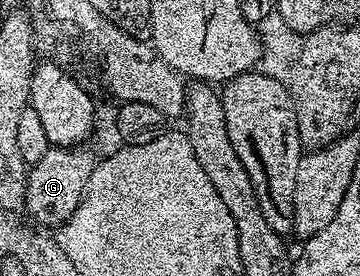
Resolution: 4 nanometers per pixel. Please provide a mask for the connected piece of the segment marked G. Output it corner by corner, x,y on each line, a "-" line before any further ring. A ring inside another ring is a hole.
49,146
48,152
42,157
42,161
31,164
26,175
24,206
27,214
32,214
41,223
41,225
39,224
41,228
59,228
60,224
74,213
74,209
78,209
94,166
94,159
80,150
84,149

